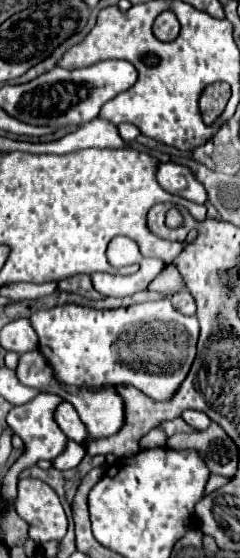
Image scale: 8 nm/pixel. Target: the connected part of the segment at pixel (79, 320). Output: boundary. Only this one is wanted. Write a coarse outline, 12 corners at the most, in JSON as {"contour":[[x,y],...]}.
{"contour":[[169,299],[29,317],[67,385],[169,399],[197,317]]}

